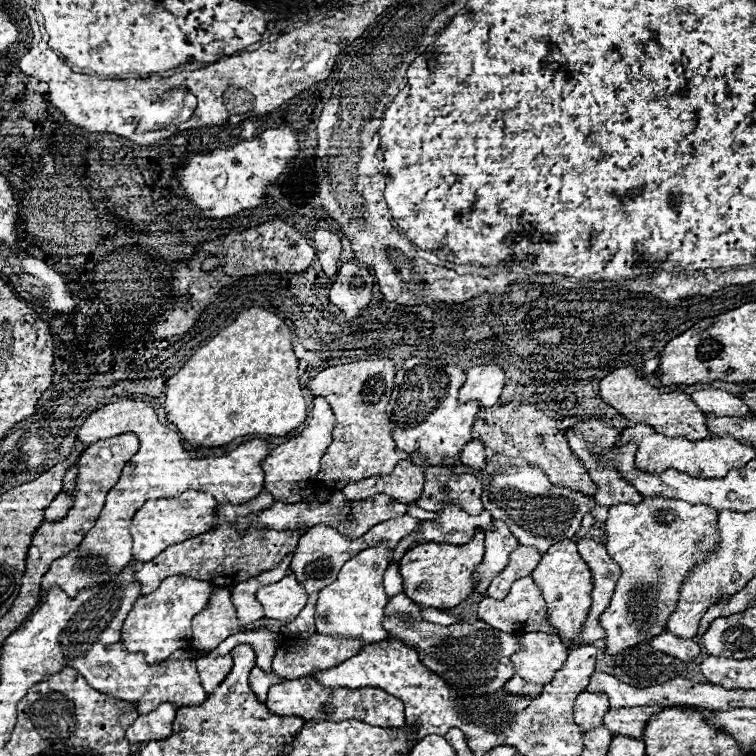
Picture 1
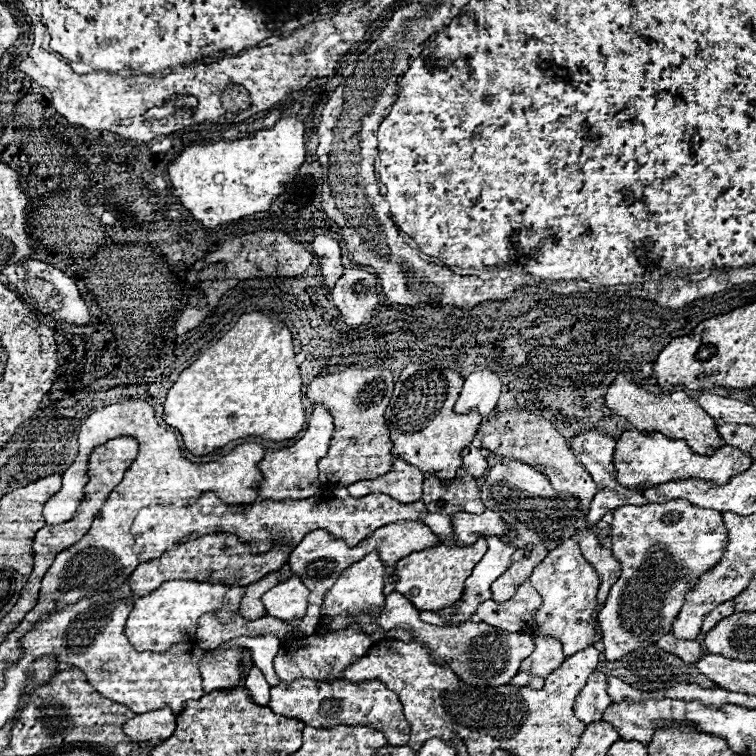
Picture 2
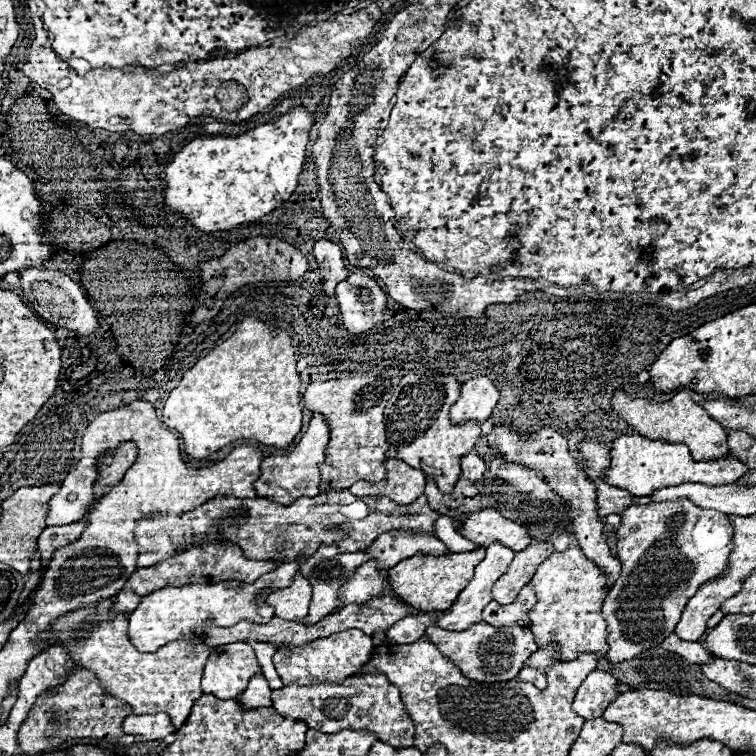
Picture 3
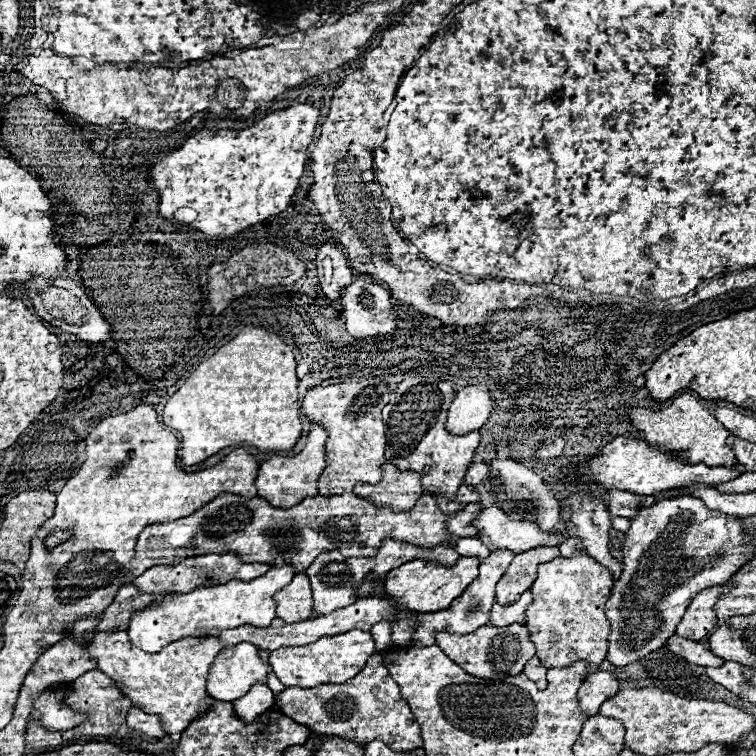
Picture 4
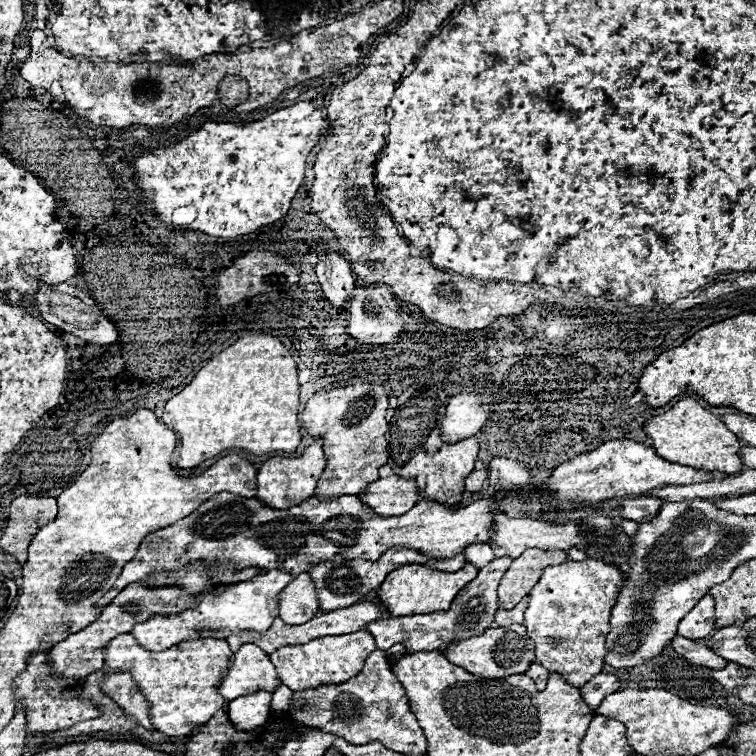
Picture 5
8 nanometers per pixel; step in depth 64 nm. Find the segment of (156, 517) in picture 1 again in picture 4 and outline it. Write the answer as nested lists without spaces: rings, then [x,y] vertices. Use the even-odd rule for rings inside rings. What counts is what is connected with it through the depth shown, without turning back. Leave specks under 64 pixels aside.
[[[352,492],[336,496],[304,498],[292,508],[276,508],[262,498],[246,500],[236,494],[220,494],[212,502],[198,508],[194,514],[170,522],[150,524],[138,536],[136,556],[128,566],[124,584],[130,584],[138,574],[152,566],[178,562],[196,554],[222,554],[236,552],[242,562],[262,562],[270,566],[294,566],[296,572],[306,570],[310,562],[328,550],[340,550],[348,556],[374,556],[384,538],[400,542],[420,544],[432,548],[436,544],[448,544],[458,538],[472,538],[478,532],[472,528],[472,520],[480,514],[482,506],[472,504],[458,514],[442,514],[430,494],[424,494],[410,510],[394,512],[388,506],[378,508],[366,498],[358,498]]]

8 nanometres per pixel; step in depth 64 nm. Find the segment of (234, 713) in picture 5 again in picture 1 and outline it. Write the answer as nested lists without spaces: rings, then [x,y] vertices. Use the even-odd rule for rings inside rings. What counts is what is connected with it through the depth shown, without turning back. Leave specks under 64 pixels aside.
[[[254,666],[250,670],[250,686],[252,686],[252,690],[254,690],[254,694],[258,696],[260,702],[266,702],[268,688],[274,686],[274,684],[278,684],[278,682],[284,682],[284,678],[278,676],[278,674],[274,674],[274,672],[264,672],[258,666]]]

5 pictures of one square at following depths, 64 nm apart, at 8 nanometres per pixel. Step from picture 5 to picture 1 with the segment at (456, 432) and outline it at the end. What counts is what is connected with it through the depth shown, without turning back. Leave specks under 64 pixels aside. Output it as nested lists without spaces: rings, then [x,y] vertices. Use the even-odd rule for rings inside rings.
[[[498,364],[472,366],[466,372],[466,382],[460,388],[460,402],[478,400],[480,406],[492,406],[502,394],[504,372]]]

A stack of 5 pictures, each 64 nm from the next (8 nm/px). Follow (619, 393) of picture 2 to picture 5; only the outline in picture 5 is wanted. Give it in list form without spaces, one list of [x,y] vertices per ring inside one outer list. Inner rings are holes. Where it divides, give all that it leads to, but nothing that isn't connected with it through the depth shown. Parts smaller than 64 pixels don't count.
[[[682,398],[668,412],[648,418],[642,430],[652,440],[652,446],[658,450],[658,454],[662,454],[662,458],[670,462],[682,462],[684,466],[704,468],[722,474],[736,474],[742,470],[742,460],[738,456],[738,438],[718,416],[704,410],[694,398]]]

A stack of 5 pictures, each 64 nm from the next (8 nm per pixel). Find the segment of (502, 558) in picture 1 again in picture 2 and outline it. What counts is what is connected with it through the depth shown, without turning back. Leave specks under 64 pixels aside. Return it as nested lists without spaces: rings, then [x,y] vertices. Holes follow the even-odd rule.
[[[488,536],[488,552],[484,558],[474,566],[470,578],[466,578],[466,592],[462,596],[462,604],[458,606],[456,614],[450,616],[450,626],[458,626],[462,622],[468,622],[472,614],[478,610],[478,606],[490,596],[490,584],[494,578],[500,578],[500,574],[506,572],[506,566],[510,566],[510,556],[516,550],[516,544],[506,542],[502,536]]]

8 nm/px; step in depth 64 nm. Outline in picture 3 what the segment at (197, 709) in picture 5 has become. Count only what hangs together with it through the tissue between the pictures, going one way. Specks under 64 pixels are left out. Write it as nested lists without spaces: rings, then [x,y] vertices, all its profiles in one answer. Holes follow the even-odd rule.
[[[104,598],[102,602],[96,602],[96,606],[82,606],[58,618],[52,626],[48,646],[64,646],[80,668],[94,672],[106,694],[128,702],[134,714],[166,712],[170,714],[174,728],[182,726],[190,714],[192,702],[204,694],[200,688],[202,670],[214,648],[202,644],[200,638],[192,638],[170,642],[158,652],[138,652],[126,636],[128,614],[110,618],[110,604],[114,604],[114,598]]]

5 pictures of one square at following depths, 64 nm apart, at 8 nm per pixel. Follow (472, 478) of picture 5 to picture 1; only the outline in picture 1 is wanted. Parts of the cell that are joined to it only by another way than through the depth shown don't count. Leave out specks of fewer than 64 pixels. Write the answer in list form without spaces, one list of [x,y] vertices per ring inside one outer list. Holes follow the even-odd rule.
[[[472,438],[460,452],[460,462],[464,462],[466,466],[470,466],[472,470],[482,470],[486,466],[486,456],[484,456],[486,446],[482,444],[482,440]]]

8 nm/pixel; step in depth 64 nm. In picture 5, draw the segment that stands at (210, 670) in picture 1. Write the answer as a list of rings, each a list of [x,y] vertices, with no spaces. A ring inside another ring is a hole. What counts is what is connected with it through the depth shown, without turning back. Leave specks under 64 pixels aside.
[[[242,644],[240,650],[232,652],[230,668],[224,672],[218,692],[226,700],[240,698],[242,694],[254,694],[258,690],[274,692],[280,682],[268,654],[256,644]]]

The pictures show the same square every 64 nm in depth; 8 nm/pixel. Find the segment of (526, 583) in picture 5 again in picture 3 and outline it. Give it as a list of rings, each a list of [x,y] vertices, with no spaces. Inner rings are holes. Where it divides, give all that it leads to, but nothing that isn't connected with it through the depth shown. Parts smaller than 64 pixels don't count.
[[[536,542],[522,552],[516,552],[508,572],[502,578],[498,578],[498,582],[492,588],[494,600],[498,604],[514,602],[514,598],[518,596],[518,590],[522,590],[522,586],[532,580],[536,566],[542,560],[546,560],[552,552],[554,552],[554,546],[548,542]]]

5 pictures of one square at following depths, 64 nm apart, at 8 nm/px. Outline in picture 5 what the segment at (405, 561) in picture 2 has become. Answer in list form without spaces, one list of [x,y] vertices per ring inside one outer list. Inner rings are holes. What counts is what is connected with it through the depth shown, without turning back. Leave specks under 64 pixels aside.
[[[466,562],[458,572],[440,572],[426,568],[422,564],[406,564],[386,576],[382,586],[378,588],[378,600],[388,608],[392,616],[412,616],[412,614],[430,614],[448,610],[454,596],[476,578],[478,570],[474,564]]]

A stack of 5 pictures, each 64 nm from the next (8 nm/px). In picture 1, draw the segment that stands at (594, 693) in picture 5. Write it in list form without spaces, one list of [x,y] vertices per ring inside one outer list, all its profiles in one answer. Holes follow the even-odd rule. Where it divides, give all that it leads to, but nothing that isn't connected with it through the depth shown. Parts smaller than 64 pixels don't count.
[[[582,692],[574,702],[574,718],[576,718],[578,726],[582,728],[582,732],[604,726],[602,714],[606,714],[606,710],[610,710],[610,706],[608,706],[608,698],[604,694]]]

